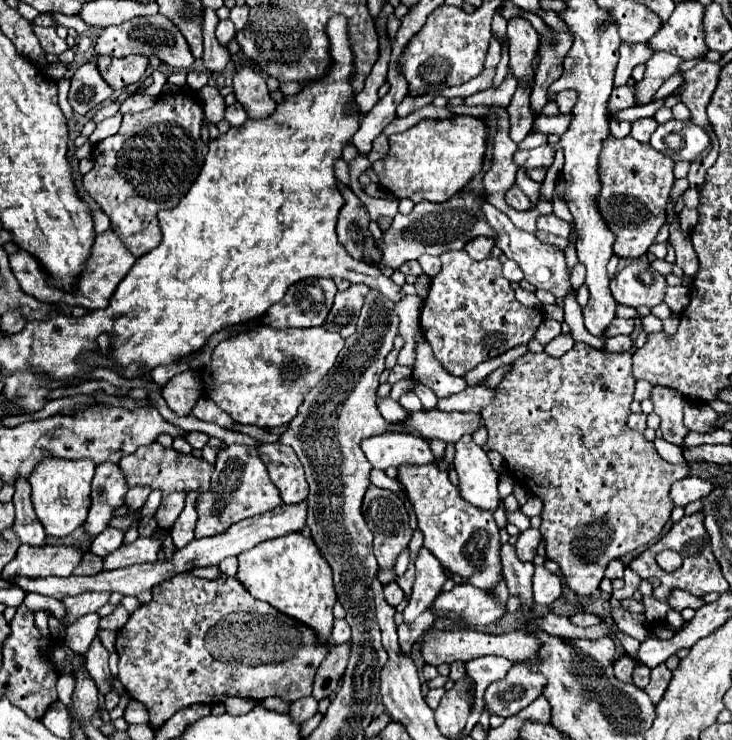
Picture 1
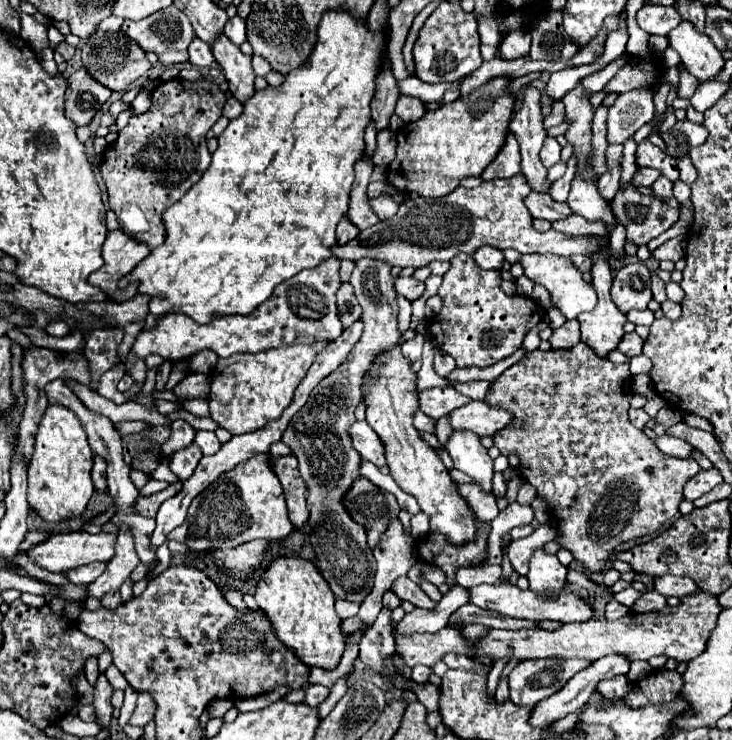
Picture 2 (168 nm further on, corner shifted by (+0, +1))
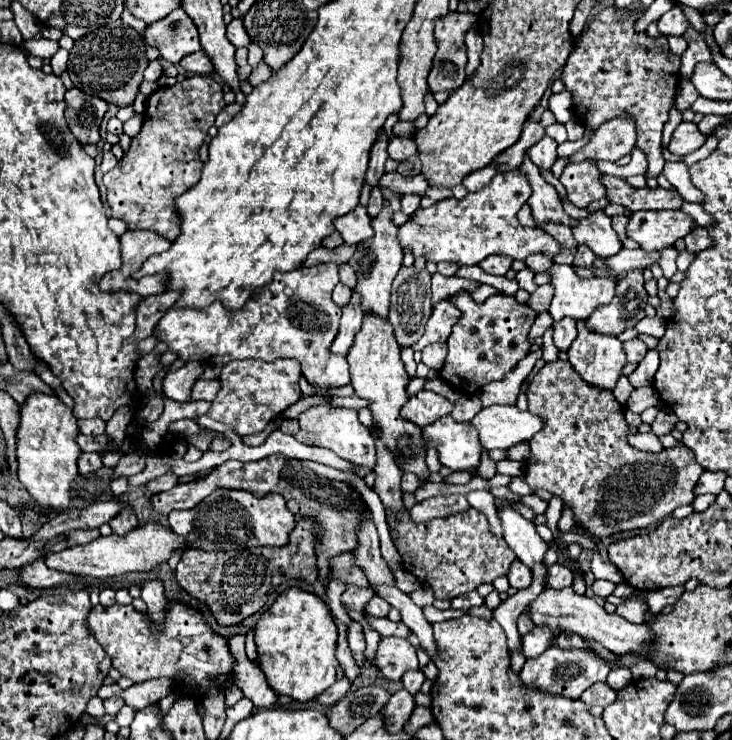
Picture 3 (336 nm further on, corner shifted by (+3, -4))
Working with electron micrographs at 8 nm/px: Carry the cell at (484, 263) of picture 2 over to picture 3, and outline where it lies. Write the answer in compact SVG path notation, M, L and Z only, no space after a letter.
M488 256L488 258L484 258L478 266L484 270L484 272L488 272L488 274L496 274L496 276L504 276L510 268L512 268L512 258L508 258L508 256Z

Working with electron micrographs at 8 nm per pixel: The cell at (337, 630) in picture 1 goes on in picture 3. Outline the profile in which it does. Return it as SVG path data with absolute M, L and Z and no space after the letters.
M368 616L368 622L380 632L380 636L402 636L408 638L412 634L412 630L404 624L404 622L390 622L388 618L372 618Z

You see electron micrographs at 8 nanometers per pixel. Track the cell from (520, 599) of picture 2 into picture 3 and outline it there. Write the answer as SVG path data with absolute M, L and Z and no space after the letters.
M546 588L540 592L540 596L530 604L530 618L534 624L546 624L552 628L562 628L566 632L574 632L584 638L598 640L602 646L606 646L614 654L630 654L640 660L656 660L656 652L652 646L652 630L648 630L646 624L630 624L624 622L618 614L608 614L594 598L588 598L586 594L580 596L572 588Z

